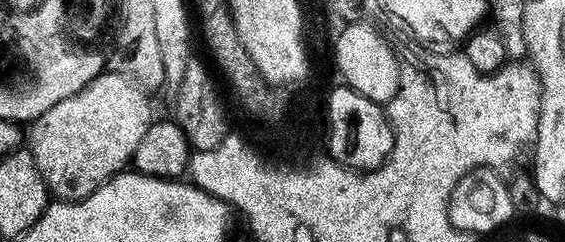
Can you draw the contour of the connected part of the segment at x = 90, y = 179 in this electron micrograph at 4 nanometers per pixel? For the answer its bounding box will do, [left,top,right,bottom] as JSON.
[29,74,153,200]

